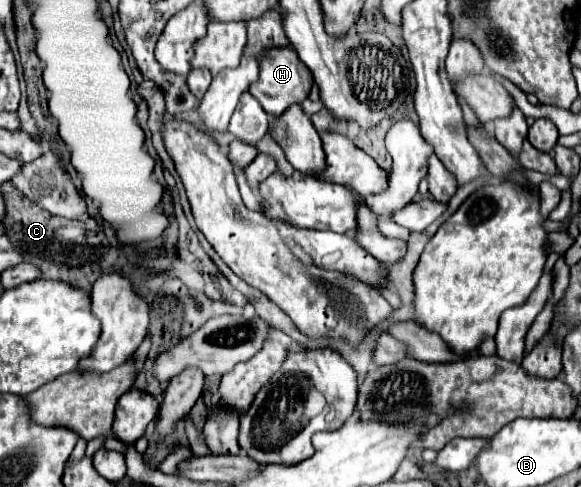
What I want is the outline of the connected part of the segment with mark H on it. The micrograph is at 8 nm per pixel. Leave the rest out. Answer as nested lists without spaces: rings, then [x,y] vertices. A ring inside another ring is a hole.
[[[271,48],[271,50],[265,52],[265,56],[261,60],[261,76],[255,84],[249,86],[249,92],[261,104],[261,108],[267,114],[279,116],[279,114],[283,114],[283,110],[287,110],[287,106],[301,104],[309,96],[311,84],[313,84],[313,74],[299,60],[295,50],[291,50],[291,48]]]

